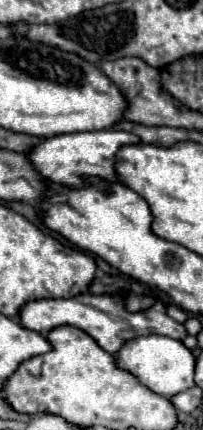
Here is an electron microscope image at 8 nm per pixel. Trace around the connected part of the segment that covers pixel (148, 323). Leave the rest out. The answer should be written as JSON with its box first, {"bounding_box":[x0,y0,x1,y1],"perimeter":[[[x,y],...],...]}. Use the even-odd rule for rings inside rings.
{"bounding_box":[18,294,186,354],"perimeter":[[[78,294],[74,298],[60,298],[60,300],[32,300],[26,302],[20,310],[18,310],[18,320],[24,328],[46,334],[56,326],[76,326],[80,330],[84,330],[88,336],[92,336],[100,348],[104,348],[106,352],[114,354],[118,352],[118,348],[136,336],[144,336],[144,334],[162,334],[162,336],[170,336],[174,340],[184,340],[186,330],[180,322],[172,320],[170,316],[166,316],[166,304],[162,300],[158,300],[150,310],[146,312],[126,312],[122,306],[122,300],[116,296],[94,296],[94,294]]]}

